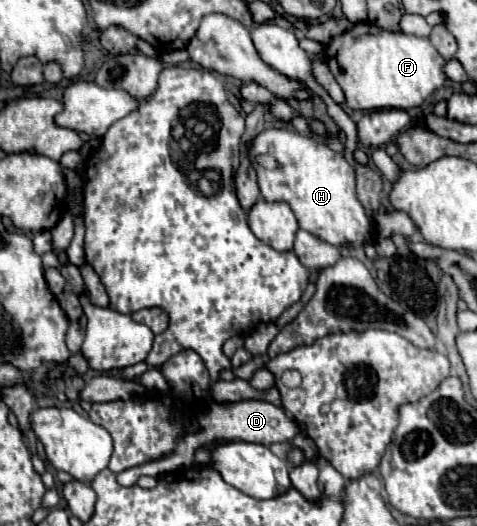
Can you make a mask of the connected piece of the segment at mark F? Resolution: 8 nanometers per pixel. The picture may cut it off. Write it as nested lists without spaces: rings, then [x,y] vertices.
[[[359,22],[335,36],[325,48],[325,62],[345,92],[353,110],[417,108],[445,82],[445,60],[431,46],[429,38],[391,32],[371,22]]]

